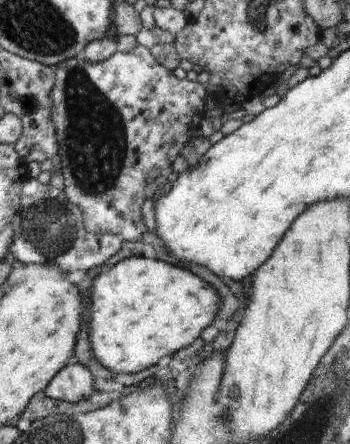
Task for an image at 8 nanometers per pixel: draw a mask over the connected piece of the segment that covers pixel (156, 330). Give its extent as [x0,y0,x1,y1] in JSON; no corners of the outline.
[89,256,222,374]

